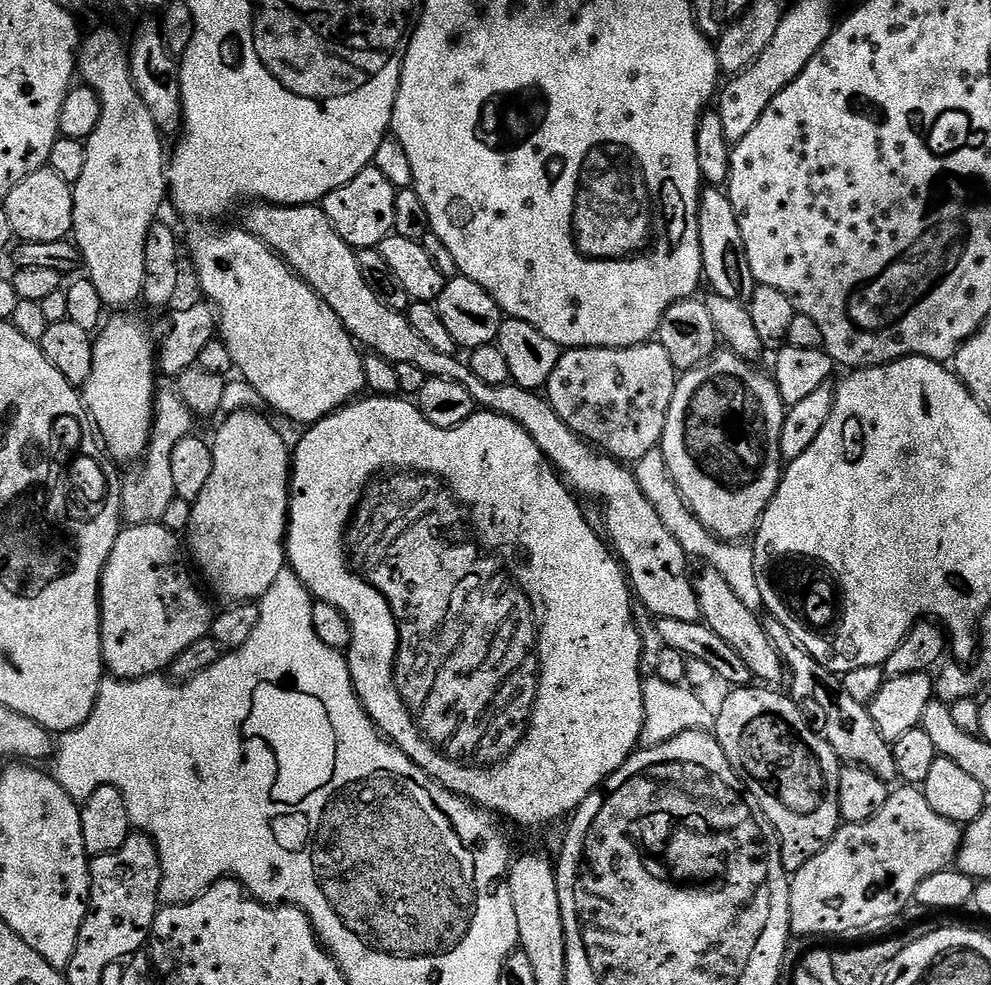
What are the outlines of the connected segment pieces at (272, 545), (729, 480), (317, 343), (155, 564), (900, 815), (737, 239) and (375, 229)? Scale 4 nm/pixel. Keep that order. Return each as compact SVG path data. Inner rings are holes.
M232 412L221 422L211 446L214 470L210 470L206 490L192 501L186 548L190 556L192 551L209 586L228 600L224 602L256 602L286 568L290 444L266 417L256 412Z
M720 350L713 355L712 359L707 361L703 370L688 370L677 379L674 398L670 398L670 410L666 414L666 426L660 439L659 452L664 456L665 471L674 486L680 492L689 510L696 516L698 522L709 532L710 535L721 541L740 542L745 538L751 537L756 531L756 525L759 524L766 506L774 498L776 488L780 484L782 475L782 461L780 459L780 439L782 438L782 422L786 405L776 389L776 381L771 375L763 376L760 372L755 372L753 365L740 356L735 356L733 352Z
M239 226L228 228L225 232L200 232L192 240L192 256L196 259L196 276L200 279L200 288L209 296L205 297L211 301L218 313L218 336L219 339L223 340L226 350L229 351L235 371L237 373L240 371L244 375L245 382L274 411L281 412L286 419L293 420L296 424L311 426L318 423L322 418L326 418L330 413L344 407L344 405L352 403L365 391L364 356L352 335L342 326L338 314L334 314L334 310L330 310L330 306L326 306L324 299L301 276L297 276L281 256L277 256L271 248L267 248L259 236L251 236L247 230Z
M161 523L129 524L118 534L118 538L114 542L114 550L110 550L110 558L106 562L104 573L100 579L100 641L102 642L102 658L104 659L105 669L115 679L141 680L147 676L163 673L165 670L171 669L174 658L178 658L178 654L182 654L182 650L187 650L190 646L194 646L194 642L198 642L202 637L211 633L214 612L208 609L208 604L204 601L203 594L196 589L196 584L192 581L192 576L188 573L187 566L184 565L183 555L185 556L185 553L182 551L181 537L175 532L166 530L166 526Z
M900 786L888 797L886 806L878 810L870 822L841 823L834 838L806 866L790 876L790 922L792 932L800 936L840 936L843 932L856 932L875 920L888 920L896 916L909 903L915 901L918 886L930 874L949 871L960 854L961 825L934 814L923 791L916 786Z
M708 186L701 191L698 234L704 259L703 279L712 287L711 291L717 296L731 300L751 296L754 281L750 274L750 262L746 262L746 246L742 246L742 230L738 230L738 218L734 218L734 206L723 187Z
M369 166L363 168L354 178L350 178L346 186L338 186L338 190L326 194L322 207L336 233L352 249L379 249L380 243L394 232L394 198L397 191L397 188L383 176L382 170Z

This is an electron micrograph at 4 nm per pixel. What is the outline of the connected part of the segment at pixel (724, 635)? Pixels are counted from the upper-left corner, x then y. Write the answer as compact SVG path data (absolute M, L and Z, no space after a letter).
M705 562L696 565L691 569L690 575L694 594L698 598L702 623L710 630L714 630L714 634L718 634L722 638L722 642L726 642L734 650L738 650L742 662L746 662L746 666L752 672L753 677L761 685L779 685L776 683L782 678L785 679L786 676L784 659L780 656L780 651L774 646L774 642L770 642L770 638L764 632L764 620L738 600L738 596L718 570Z

